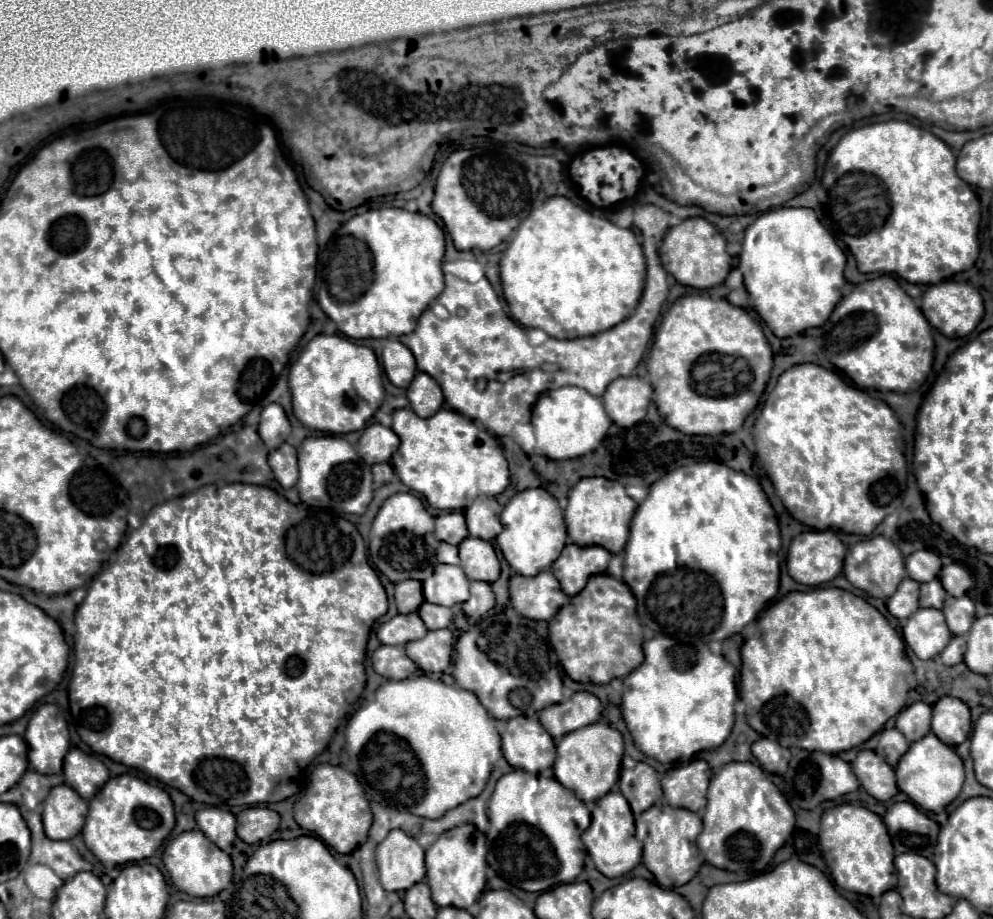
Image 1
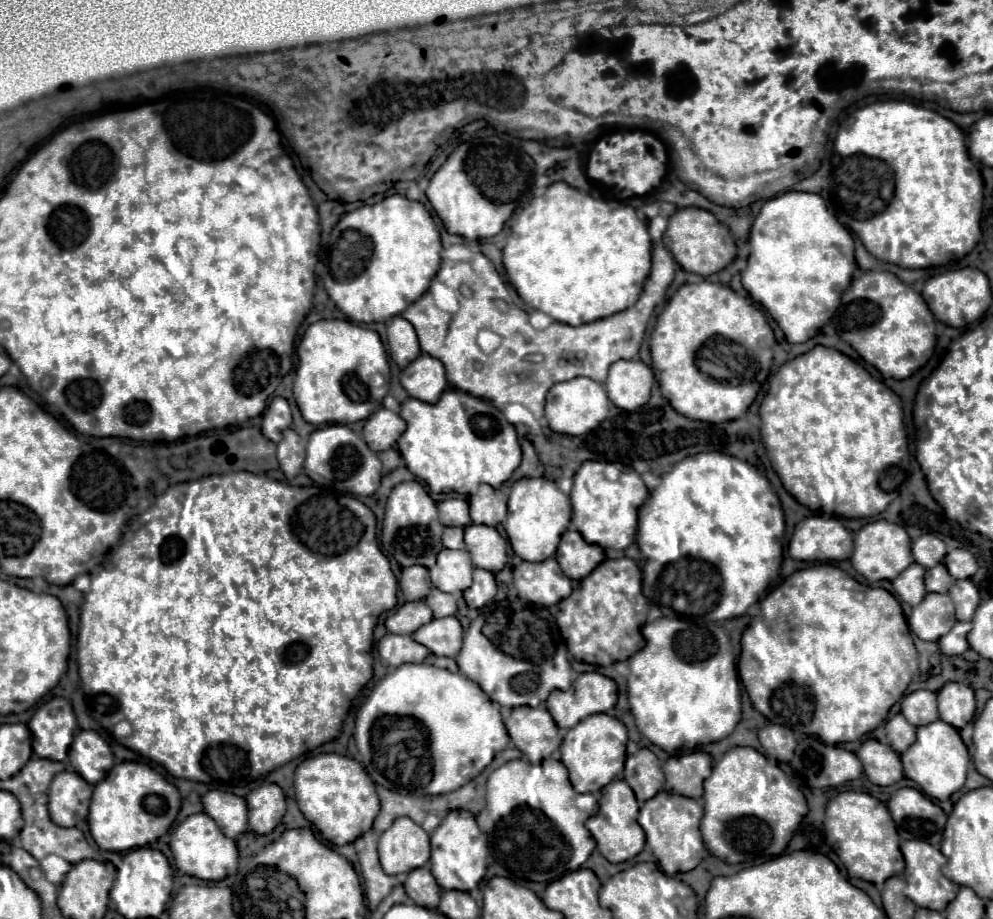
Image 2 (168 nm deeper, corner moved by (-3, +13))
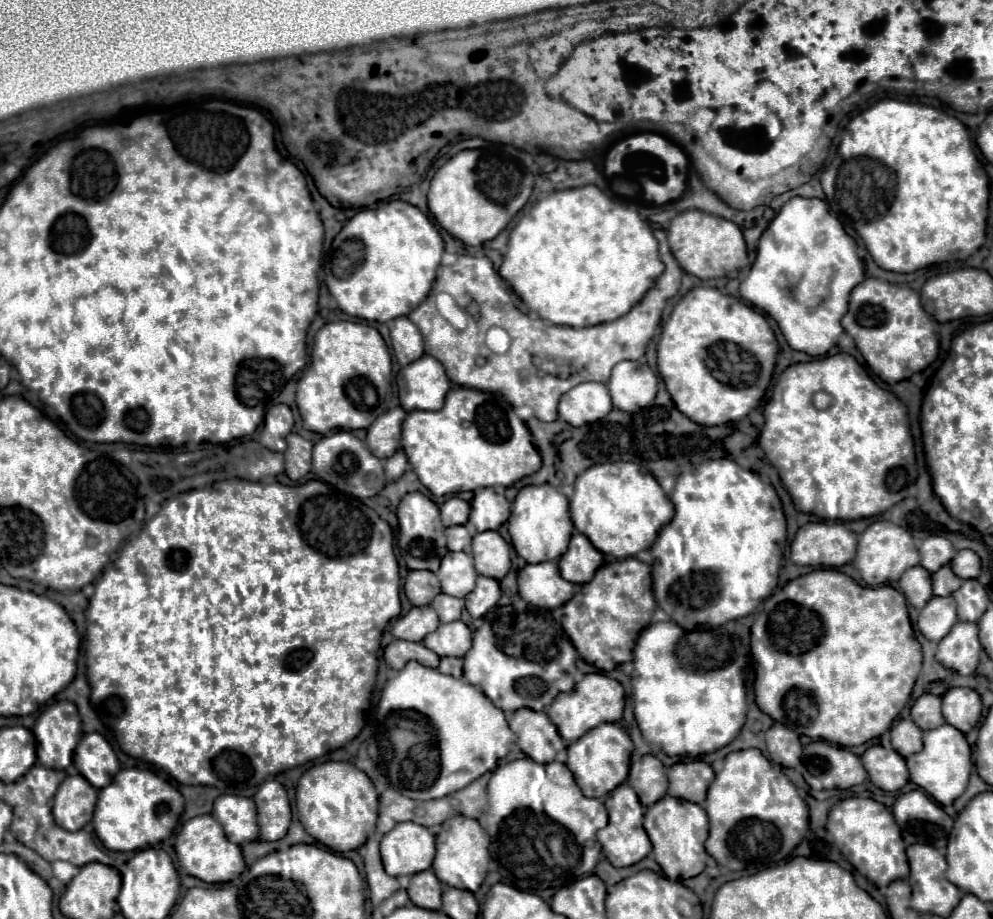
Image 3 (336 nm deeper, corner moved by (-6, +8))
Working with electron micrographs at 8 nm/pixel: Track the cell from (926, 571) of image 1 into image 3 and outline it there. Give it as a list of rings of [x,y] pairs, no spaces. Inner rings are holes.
[[[940,535],[926,537],[920,543],[918,551],[920,551],[920,559],[922,559],[920,565],[926,567],[930,573],[934,573],[940,567],[948,565],[950,559],[954,559],[954,555],[956,555],[952,543],[948,539],[944,539],[944,537],[940,537]]]

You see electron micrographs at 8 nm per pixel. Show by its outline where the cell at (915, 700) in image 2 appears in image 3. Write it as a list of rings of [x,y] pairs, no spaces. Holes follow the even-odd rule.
[[[924,693],[910,707],[910,717],[924,731],[926,729],[936,729],[936,727],[944,725],[944,715],[942,715],[940,707],[942,707],[942,699],[938,695]]]

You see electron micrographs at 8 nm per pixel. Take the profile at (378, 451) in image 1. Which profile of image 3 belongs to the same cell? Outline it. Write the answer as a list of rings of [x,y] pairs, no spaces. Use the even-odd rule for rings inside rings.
[[[396,407],[392,411],[382,413],[370,427],[366,437],[366,447],[376,455],[378,459],[386,459],[394,455],[394,451],[400,447],[400,429],[402,419],[406,417],[406,411],[402,407]]]

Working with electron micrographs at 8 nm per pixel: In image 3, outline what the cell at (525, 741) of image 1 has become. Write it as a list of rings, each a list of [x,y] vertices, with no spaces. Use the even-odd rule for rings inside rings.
[[[516,711],[510,719],[510,729],[516,733],[518,747],[536,763],[554,761],[556,753],[566,747],[556,727],[544,711]]]

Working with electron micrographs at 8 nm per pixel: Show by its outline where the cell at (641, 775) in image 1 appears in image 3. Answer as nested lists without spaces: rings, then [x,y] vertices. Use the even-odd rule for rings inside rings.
[[[644,755],[630,765],[626,783],[636,791],[640,803],[648,807],[662,799],[668,791],[666,767],[654,755]]]

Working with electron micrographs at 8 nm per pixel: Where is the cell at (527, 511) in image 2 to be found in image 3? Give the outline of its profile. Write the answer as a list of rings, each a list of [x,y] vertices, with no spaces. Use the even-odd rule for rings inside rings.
[[[550,483],[526,485],[518,491],[512,503],[512,515],[508,519],[508,533],[512,537],[516,553],[528,563],[544,563],[558,559],[572,537],[572,519],[568,499]]]

